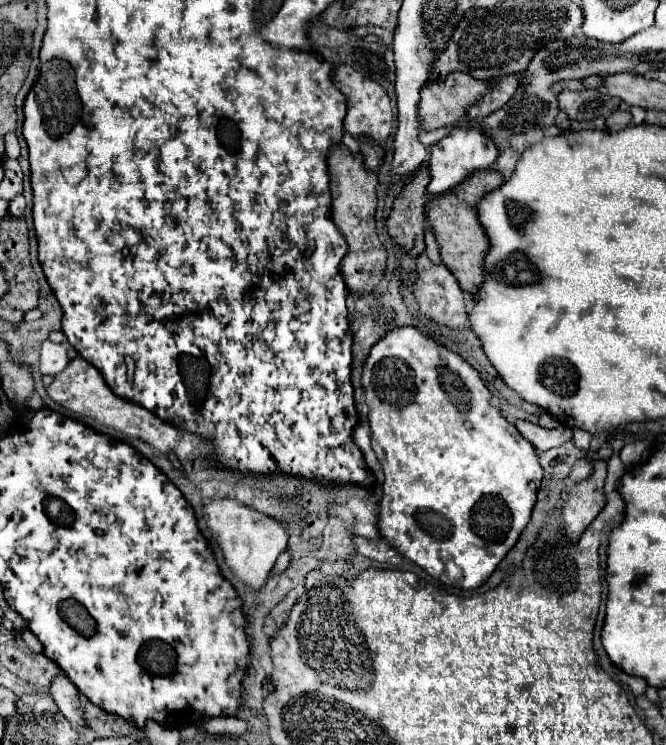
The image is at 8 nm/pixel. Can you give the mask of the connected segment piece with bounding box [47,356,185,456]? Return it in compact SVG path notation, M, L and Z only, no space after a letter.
M77 356L73 358L67 368L63 372L59 372L55 376L55 380L51 382L51 386L47 388L47 394L51 396L51 400L55 400L57 404L61 404L65 410L77 414L77 416L87 416L97 420L103 426L113 428L119 434L125 434L129 438L137 438L147 442L149 446L153 446L155 450L159 450L161 454L169 456L169 454L177 454L179 442L183 440L181 430L177 430L175 426L159 420L155 414L151 414L149 410L145 410L143 406L137 406L133 402L127 402L119 396L115 396L109 386L103 382L103 376L99 374L99 370L95 370L95 366L91 366L85 358Z

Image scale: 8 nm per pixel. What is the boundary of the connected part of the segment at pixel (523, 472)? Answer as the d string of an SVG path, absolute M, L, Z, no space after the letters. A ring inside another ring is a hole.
M401 326L393 328L387 332L375 346L371 348L365 364L363 364L363 390L365 390L365 400L369 406L369 424L371 424L371 438L373 438L373 450L377 454L377 460L383 466L385 472L385 482L383 482L383 498L379 504L379 518L377 518L377 528L381 538L385 538L397 552L401 552L405 558L421 566L427 574L437 578L443 584L457 586L457 588L477 588L481 586L495 566L505 558L505 554L513 548L517 542L521 530L527 526L533 504L537 500L537 488L543 478L543 470L539 466L535 448L531 442L527 442L519 430L509 424L497 408L491 406L491 392L483 384L479 372L465 362L459 354L451 352L449 348L437 344L433 338L421 334L415 326ZM447 562L453 562L453 568L447 570Z

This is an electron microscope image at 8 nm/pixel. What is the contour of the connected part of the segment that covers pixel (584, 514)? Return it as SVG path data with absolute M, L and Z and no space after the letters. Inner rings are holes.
M599 460L595 464L595 472L585 478L583 482L567 488L567 500L563 502L563 530L567 536L575 542L579 534L595 520L595 516L601 512L605 506L605 474L607 474L607 464Z

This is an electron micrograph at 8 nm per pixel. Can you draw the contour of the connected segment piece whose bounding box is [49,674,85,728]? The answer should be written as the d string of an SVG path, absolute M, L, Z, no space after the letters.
M57 674L57 676L51 680L49 694L51 694L51 698L55 700L59 712L63 712L65 718L67 718L69 722L73 722L75 728L85 726L83 708L81 708L81 704L79 704L79 690L75 688L75 684L73 684L65 674Z

